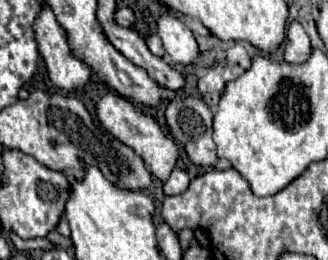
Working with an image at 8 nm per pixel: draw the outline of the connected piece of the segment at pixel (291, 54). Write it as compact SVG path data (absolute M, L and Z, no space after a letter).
M292 20L288 30L286 30L286 44L284 44L284 60L290 64L300 64L308 58L310 54L310 40L308 34L304 32L304 28L300 26L300 22Z

